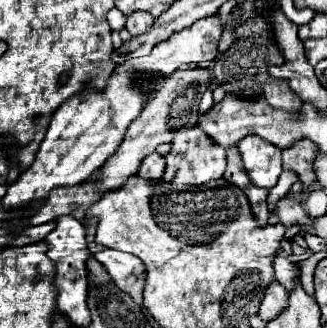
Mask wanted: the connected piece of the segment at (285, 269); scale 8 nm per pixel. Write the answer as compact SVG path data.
M281 257L279 261L273 261L275 277L277 277L287 289L291 289L291 287L293 287L293 281L299 277L299 273L297 273L297 269L295 269L293 265L295 265L295 263L287 261L285 257Z

